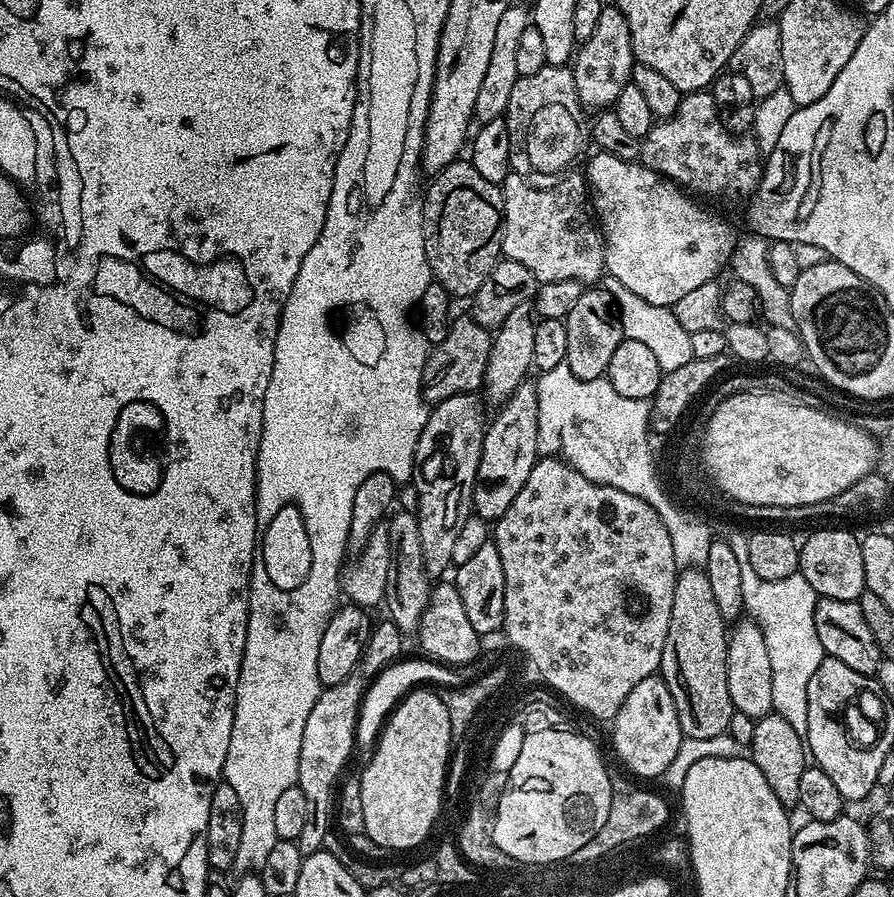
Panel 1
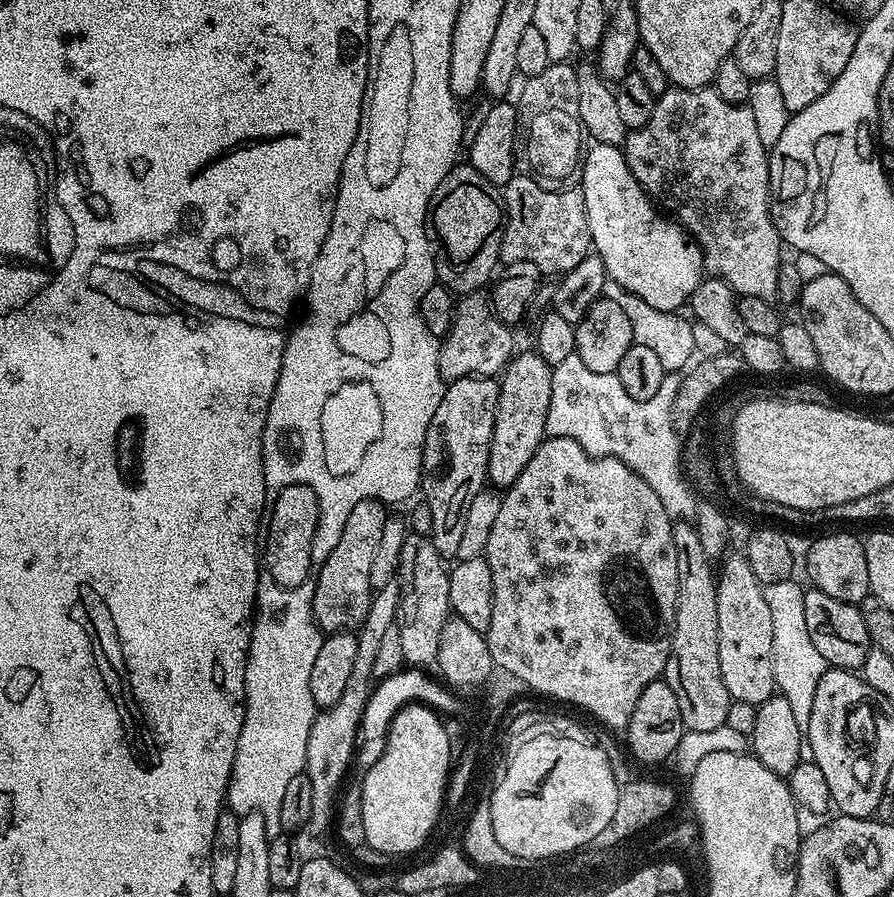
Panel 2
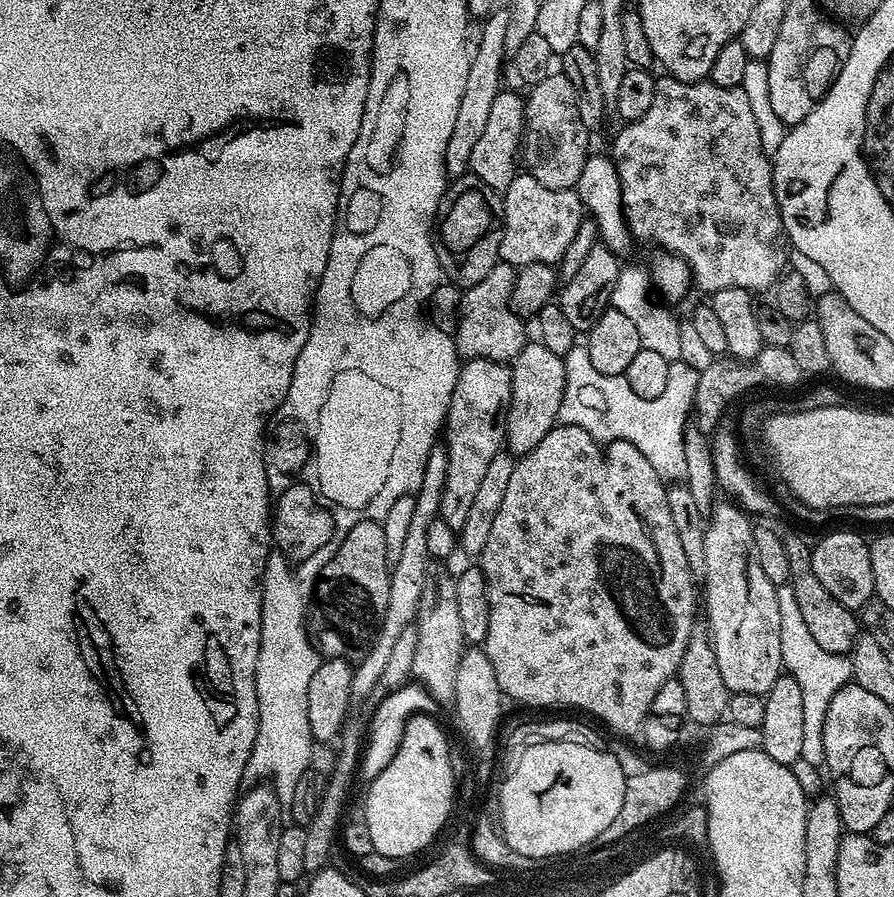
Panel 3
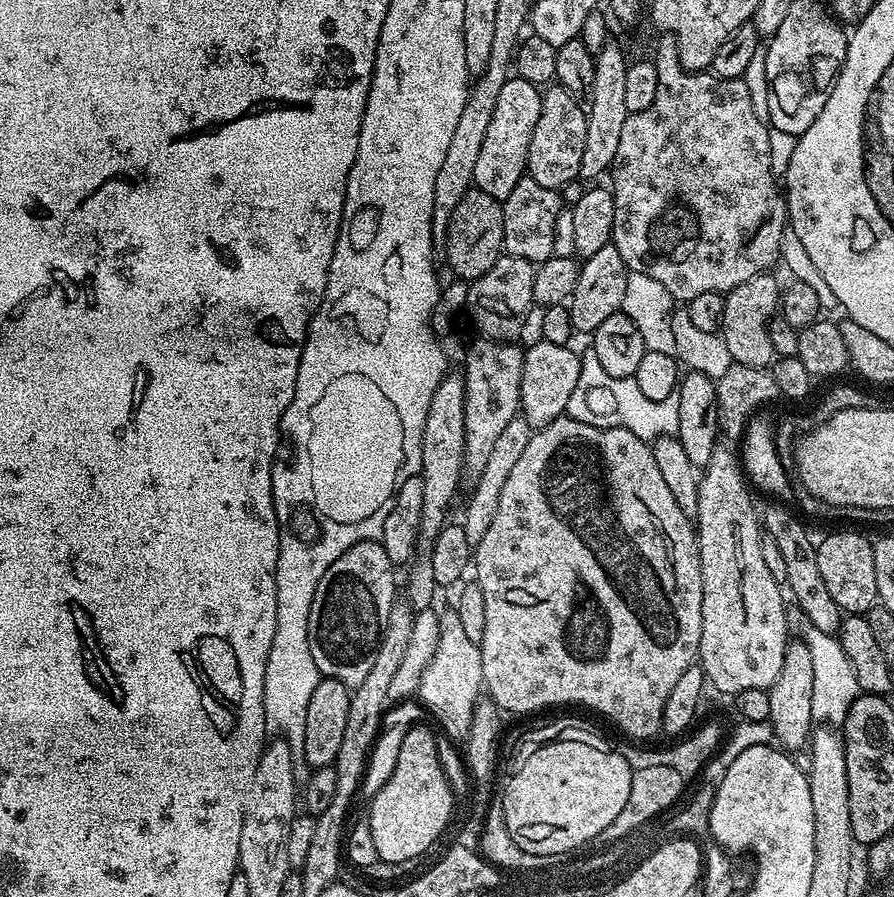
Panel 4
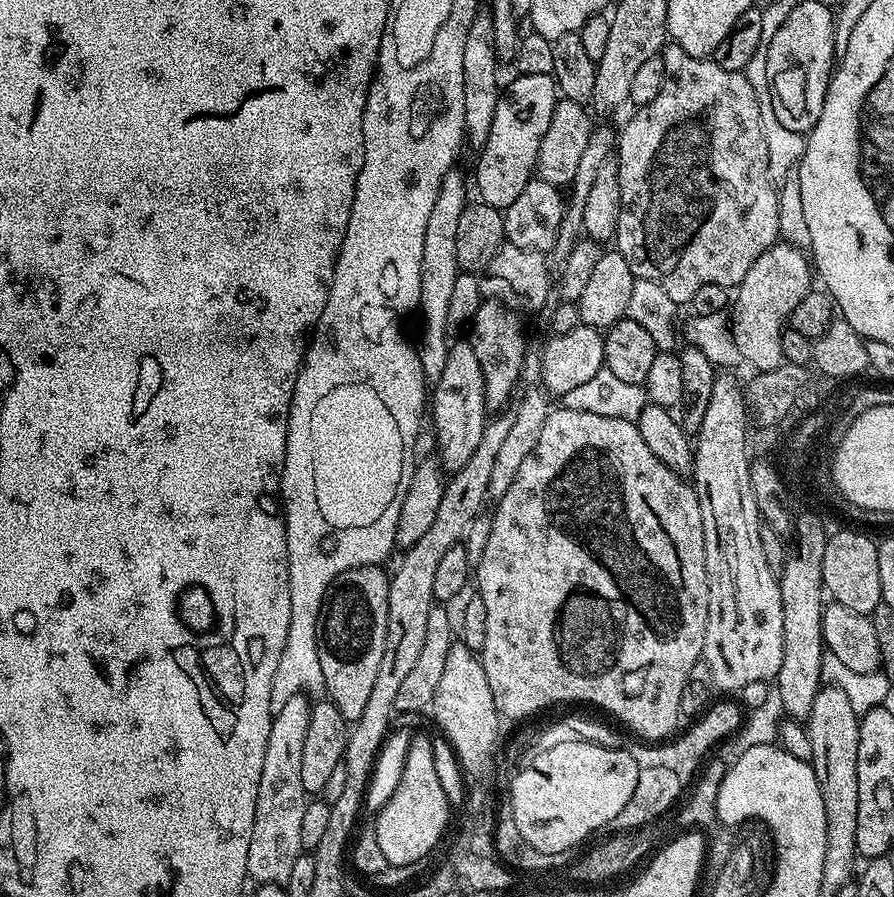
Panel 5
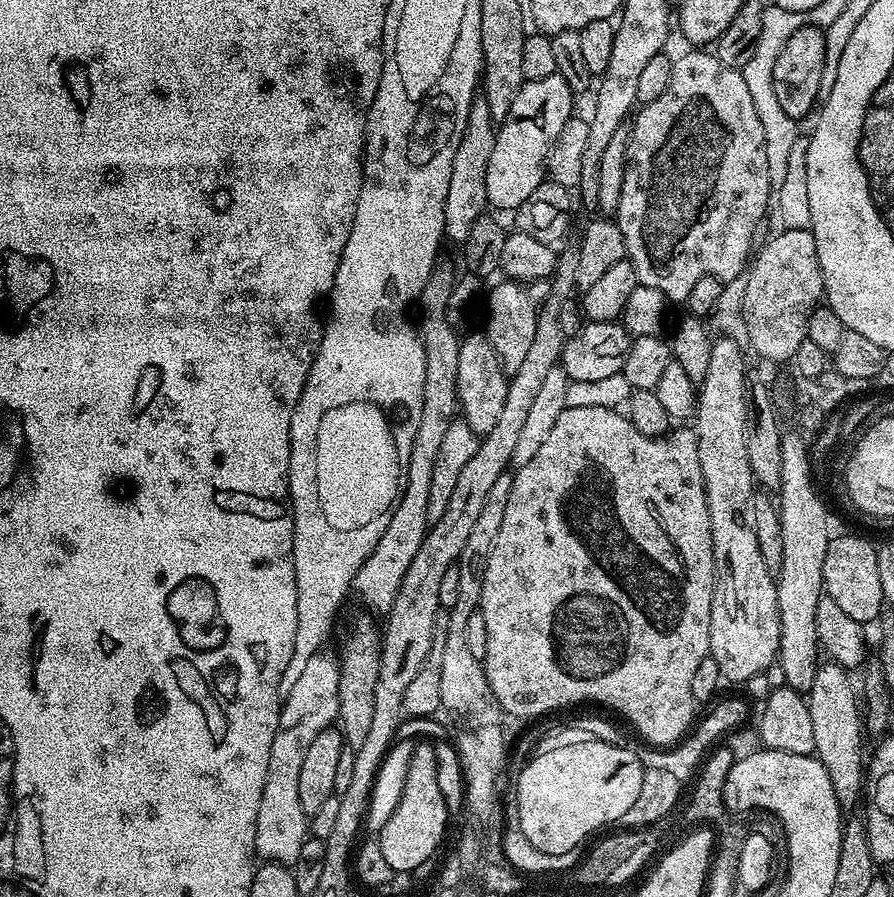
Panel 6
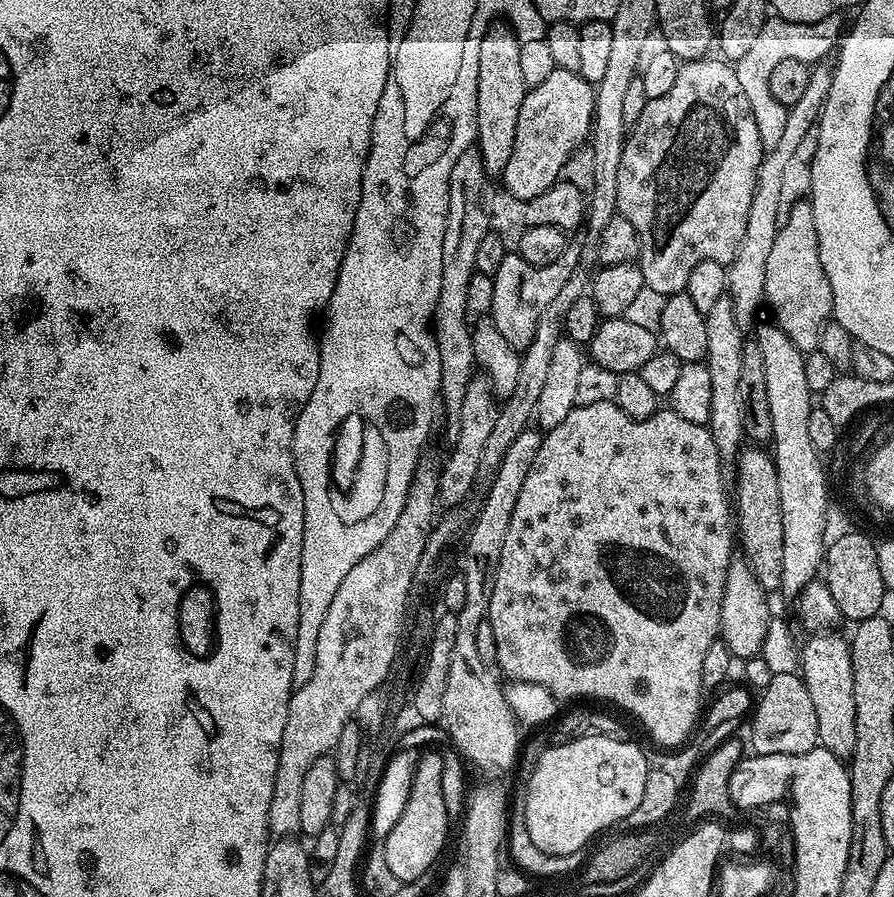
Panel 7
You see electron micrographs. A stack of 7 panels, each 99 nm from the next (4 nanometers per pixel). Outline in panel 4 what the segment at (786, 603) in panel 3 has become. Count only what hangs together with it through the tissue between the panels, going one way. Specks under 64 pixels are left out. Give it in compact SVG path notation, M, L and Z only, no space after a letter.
M792 606L787 609L789 625L795 635L810 650L810 663L813 671L814 698L810 698L810 710L813 721L832 724L843 721L850 706L861 695L858 678L854 678L854 670L850 666L850 658L846 658L846 650L842 650L839 639L831 632L818 630L818 626L809 624L806 614Z

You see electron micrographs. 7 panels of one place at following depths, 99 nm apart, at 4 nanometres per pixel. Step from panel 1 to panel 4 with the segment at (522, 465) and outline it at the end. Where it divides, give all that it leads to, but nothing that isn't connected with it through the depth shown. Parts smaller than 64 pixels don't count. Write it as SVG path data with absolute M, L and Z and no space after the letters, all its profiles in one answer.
M543 338L537 341L537 344L524 348L519 410L519 415L523 416L533 430L545 428L547 424L567 413L570 394L574 394L574 386L578 386L582 359L581 353L576 353L568 344L555 344Z

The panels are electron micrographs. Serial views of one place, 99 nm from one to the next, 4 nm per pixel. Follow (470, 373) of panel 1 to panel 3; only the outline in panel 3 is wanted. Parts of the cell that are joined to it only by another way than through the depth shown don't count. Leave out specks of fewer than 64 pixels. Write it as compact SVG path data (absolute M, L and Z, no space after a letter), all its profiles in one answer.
M497 262L490 270L490 274L482 278L482 282L463 289L460 297L460 317L456 323L454 339L456 353L464 360L486 358L511 362L524 349L525 321L512 309L512 291L516 274L517 269L513 265Z

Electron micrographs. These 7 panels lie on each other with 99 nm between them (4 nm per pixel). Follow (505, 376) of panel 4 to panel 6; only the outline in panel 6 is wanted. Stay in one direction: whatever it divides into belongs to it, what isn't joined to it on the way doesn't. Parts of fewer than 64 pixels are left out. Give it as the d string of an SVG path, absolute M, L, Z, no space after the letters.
M504 278L501 281L501 284L496 284L493 288L491 285L487 293L486 307L482 312L482 331L488 337L490 346L494 346L494 354L498 354L504 371L514 374L526 359L530 342L534 342L534 326L538 326L538 314L548 296L550 284L548 280L521 282Z

